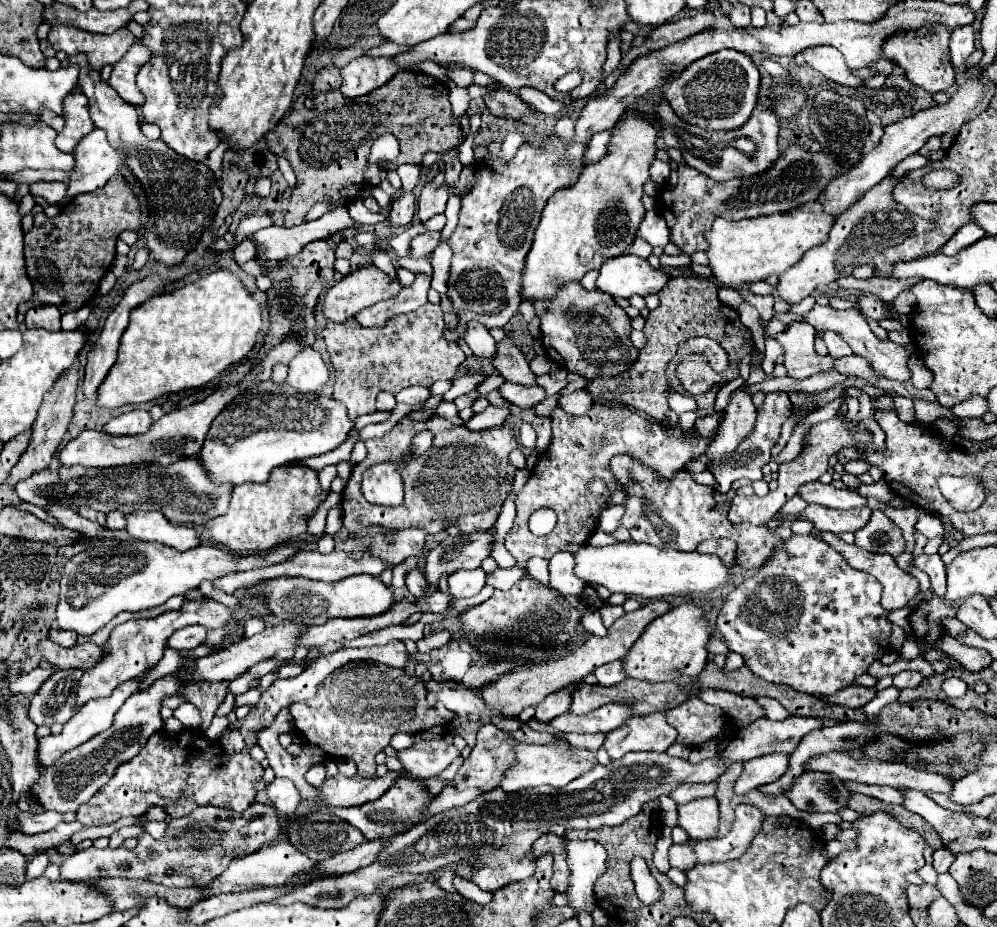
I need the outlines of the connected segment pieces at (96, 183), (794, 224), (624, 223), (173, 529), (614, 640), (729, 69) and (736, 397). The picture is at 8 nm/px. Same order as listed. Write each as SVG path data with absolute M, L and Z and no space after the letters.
M103 130L89 132L73 150L75 166L69 174L67 196L95 192L107 184L107 180L125 166L125 156L121 156L107 142Z
M813 200L789 212L777 212L769 216L745 218L739 222L717 220L707 232L709 242L709 268L715 274L715 282L723 286L741 286L757 280L765 280L771 274L781 274L801 260L801 256L819 244L825 244L835 218L827 214L821 202Z
M633 108L631 112L627 112L625 120L621 120L613 128L605 158L601 158L599 162L587 164L581 172L579 180L573 186L561 188L549 198L549 202L543 208L541 222L535 230L531 252L527 254L525 276L523 276L523 294L531 296L531 298L549 298L557 292L553 280L557 280L559 284L563 284L567 280L581 280L589 270L593 270L593 268L599 270L605 260L629 252L629 248L637 236L639 224L645 216L641 198L643 198L643 184L651 180L649 166L657 154L655 140L657 140L657 128L647 122L645 114L641 116L641 112L637 112Z
M131 512L127 514L127 530L131 538L161 542L179 552L187 552L201 544L199 534L191 526L175 526L161 512Z
M655 600L655 602L649 602L647 606L631 612L631 614L625 614L623 618L619 618L611 628L609 628L609 634L605 638L599 638L599 636L593 636L589 640L585 640L585 644L581 644L577 650L573 650L571 654L567 656L559 656L559 658L549 658L549 660L543 660L541 664L533 664L529 668L521 668L517 672L511 672L511 674L505 674L501 676L497 682L481 688L481 696L487 704L493 704L495 708L499 708L505 716L519 716L521 710L525 710L527 706L537 706L541 700L545 700L545 696L549 696L549 692L555 692L557 688L563 688L565 684L569 682L575 682L579 678L585 678L587 674L595 672L595 668L611 662L611 660L619 660L619 658L625 658L627 650L633 646L633 642L641 636L641 632L645 630L645 626L663 616L671 606L665 602L665 600Z
M721 50L689 64L679 78L663 88L663 96L679 118L695 126L705 130L735 130L749 120L757 104L759 80L759 68L751 56L735 50Z
M739 388L731 394L729 406L725 408L725 418L719 426L719 434L715 437L715 442L707 448L707 458L709 460L724 460L727 453L736 451L737 446L753 430L758 411L753 402L751 394L747 388Z

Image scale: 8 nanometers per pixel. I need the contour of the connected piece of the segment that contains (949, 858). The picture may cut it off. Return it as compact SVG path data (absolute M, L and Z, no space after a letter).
M940 848L933 853L932 865L938 873L945 873L955 860L955 855L948 848Z

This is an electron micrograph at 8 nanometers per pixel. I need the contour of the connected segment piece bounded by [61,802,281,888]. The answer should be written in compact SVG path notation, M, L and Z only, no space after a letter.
M253 802L245 812L227 812L223 808L195 808L189 816L171 820L167 824L167 832L161 840L153 840L147 832L137 838L137 846L127 850L119 848L87 848L83 852L75 852L73 856L61 862L61 880L73 882L95 882L107 876L119 878L141 878L151 880L169 888L197 887L213 882L231 860L245 858L247 854L257 852L279 836L281 824L277 810L273 806L265 806L261 802Z

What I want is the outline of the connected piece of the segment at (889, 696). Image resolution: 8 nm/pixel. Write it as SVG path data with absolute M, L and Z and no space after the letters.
M891 686L891 688L879 690L879 692L877 692L877 696L875 696L875 698L873 698L869 704L865 704L863 708L869 712L869 716L873 716L873 712L877 712L881 706L895 702L897 698L899 698L899 690L897 690L895 686Z

